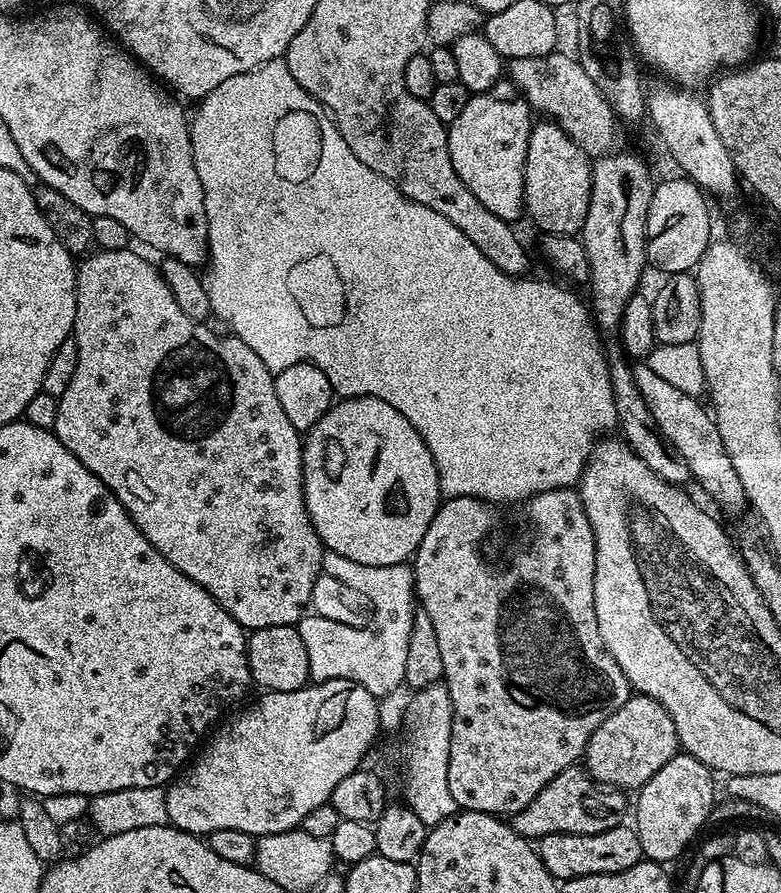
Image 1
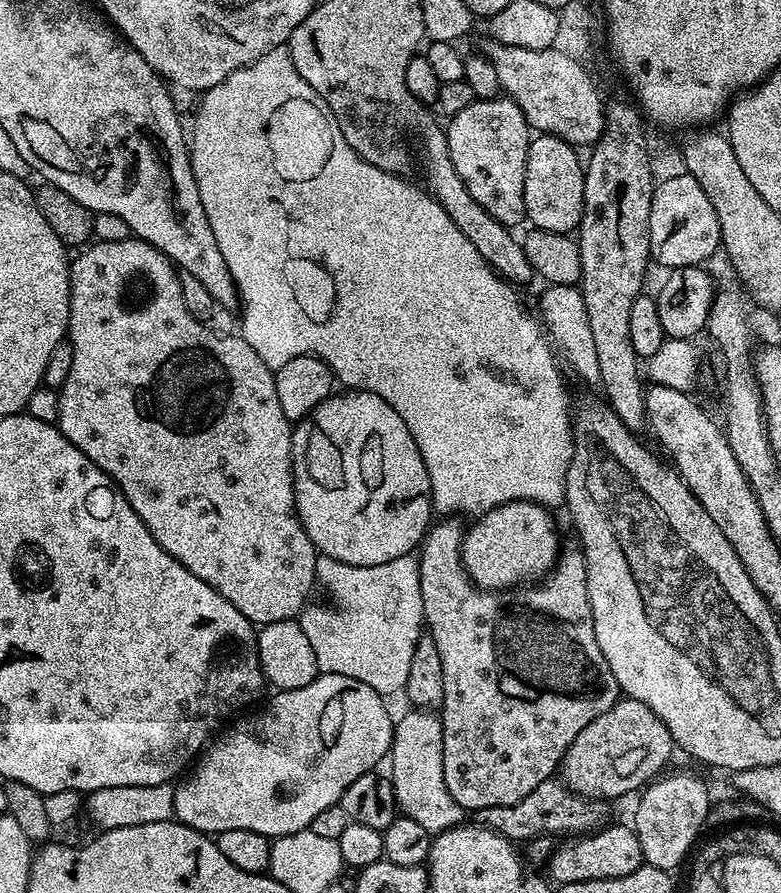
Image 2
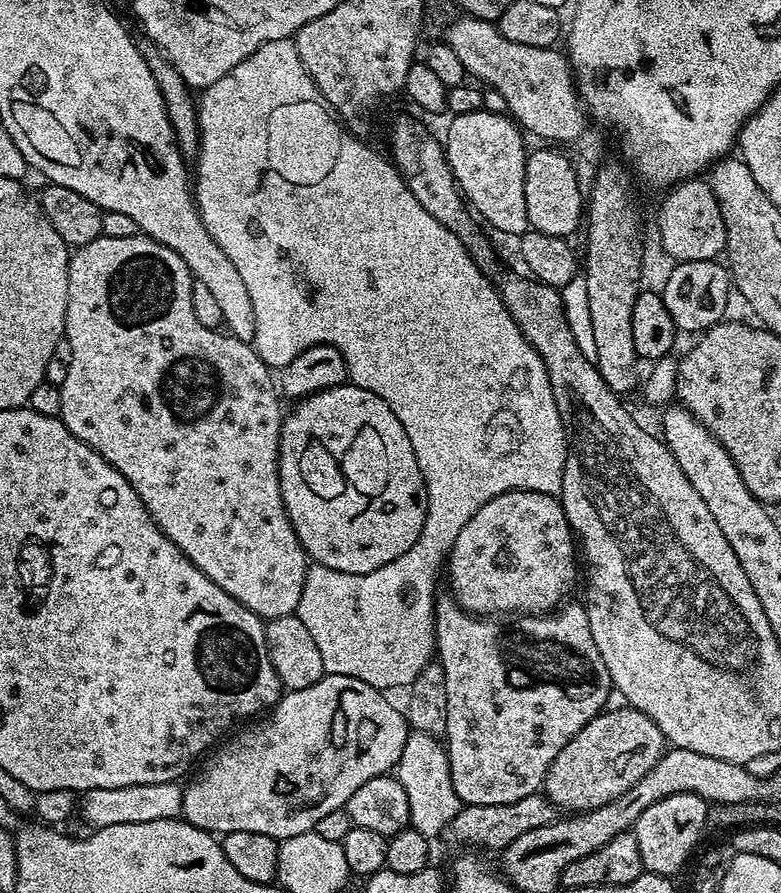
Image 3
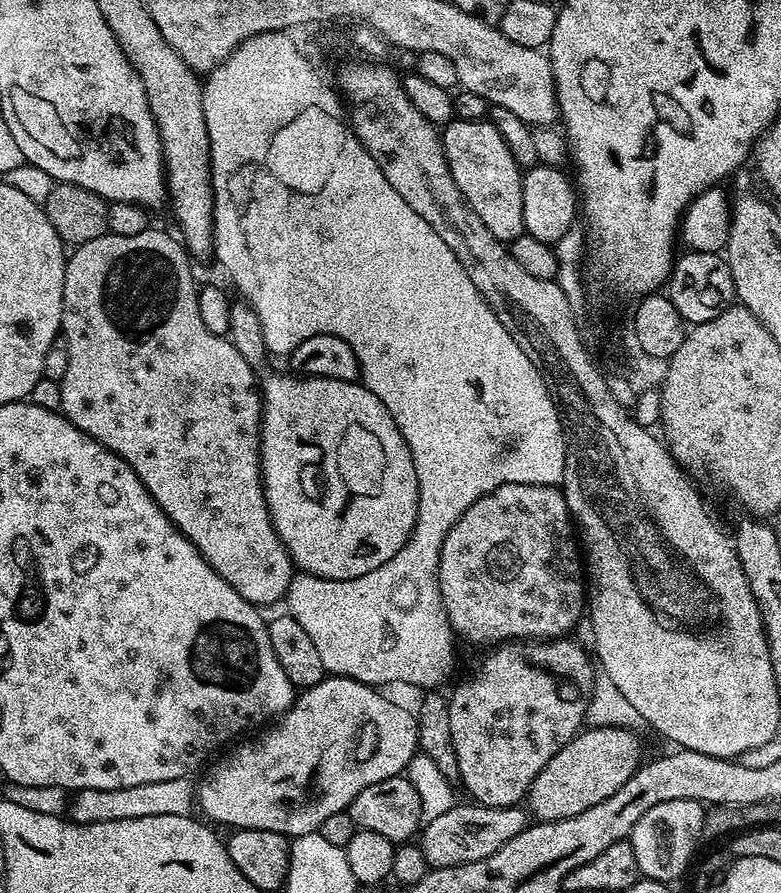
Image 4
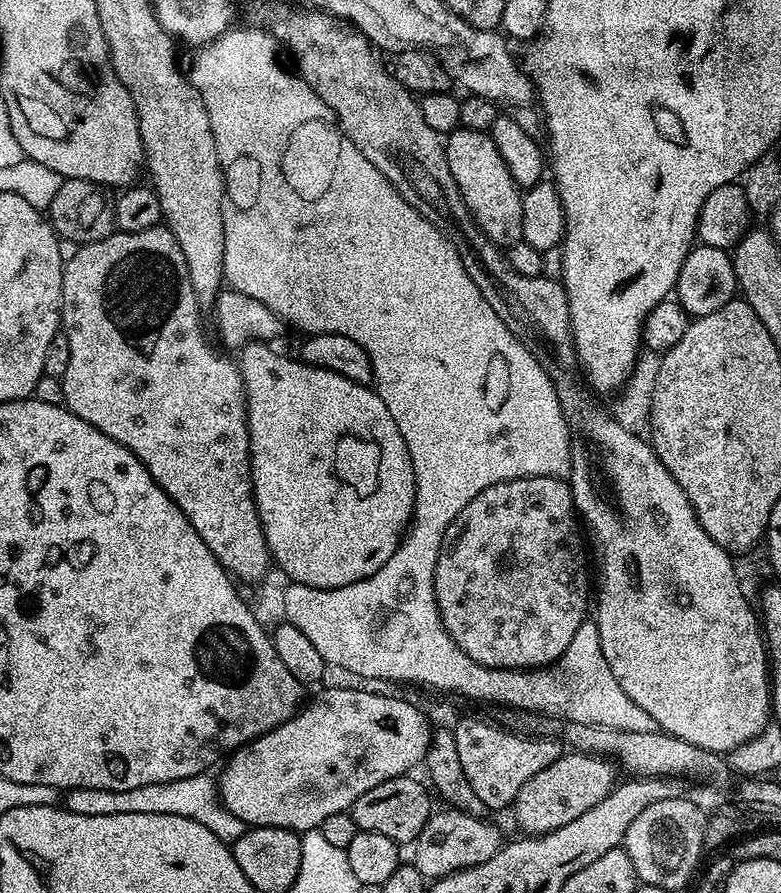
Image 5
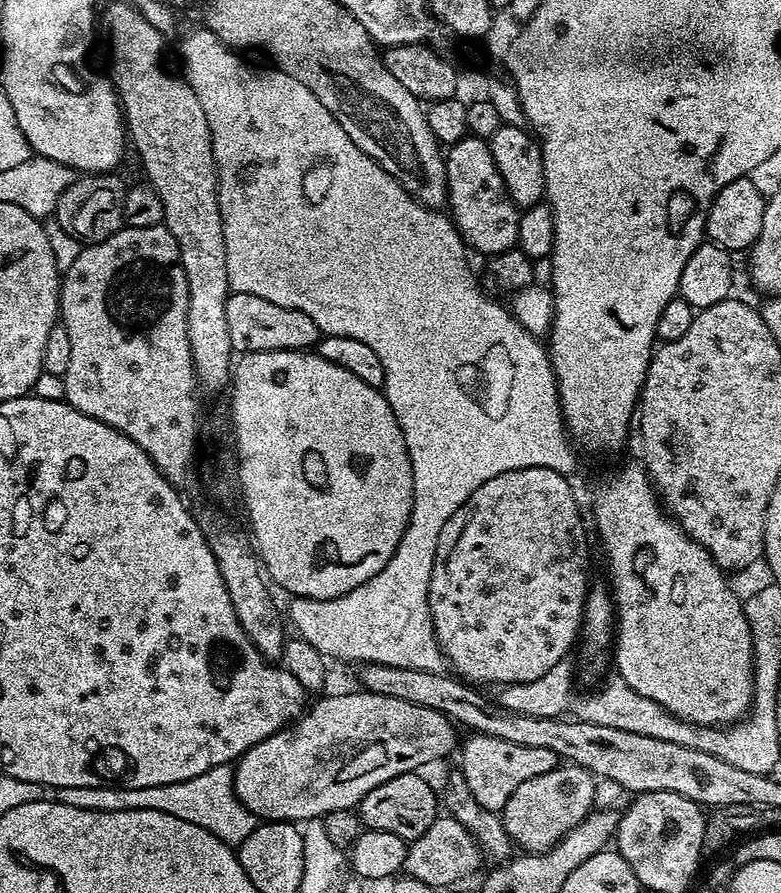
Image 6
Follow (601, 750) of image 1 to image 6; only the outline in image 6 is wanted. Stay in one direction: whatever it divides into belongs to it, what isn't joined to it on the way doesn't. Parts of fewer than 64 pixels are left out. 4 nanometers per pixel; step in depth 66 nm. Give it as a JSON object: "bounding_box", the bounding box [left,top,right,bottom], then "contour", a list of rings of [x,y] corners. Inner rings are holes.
{"bounding_box":[502,763,598,853],"contour":[[[570,763],[557,766],[550,770],[550,774],[538,774],[538,778],[522,782],[522,786],[510,794],[510,802],[506,802],[502,813],[504,829],[513,845],[525,853],[549,852],[593,811],[596,784],[598,785],[597,777],[585,768]]]}

